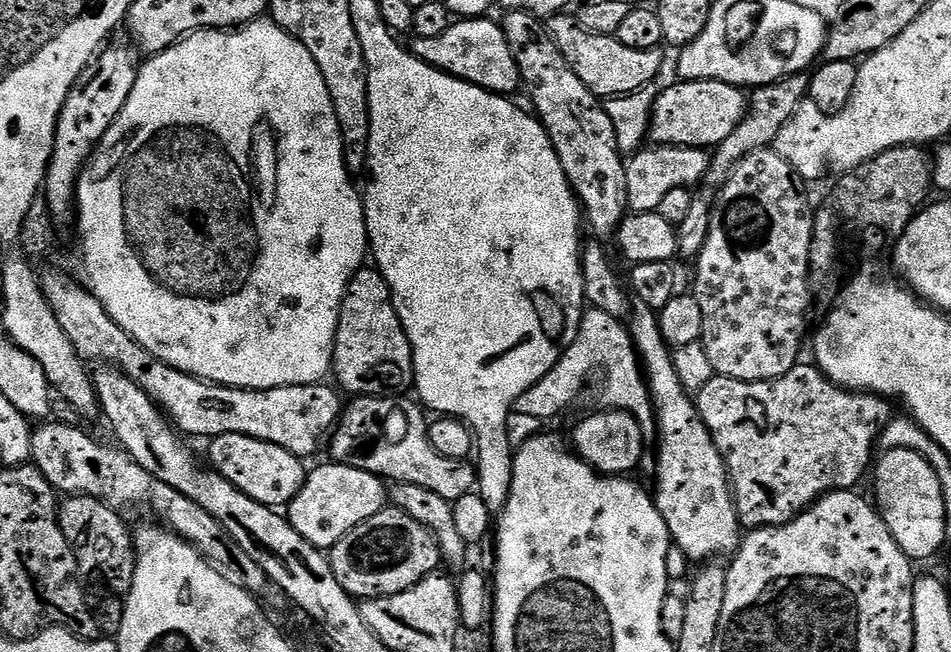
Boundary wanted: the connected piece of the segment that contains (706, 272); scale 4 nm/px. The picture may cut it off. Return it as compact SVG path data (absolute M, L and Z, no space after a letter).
M763 148L761 152L750 154L732 171L732 175L723 188L719 189L712 213L712 225L710 234L704 243L704 249L698 257L700 264L700 281L696 284L694 295L698 306L702 306L702 318L704 319L704 334L702 341L706 354L710 358L715 375L734 378L742 382L754 382L755 380L773 380L779 376L785 376L792 368L795 368L801 359L800 347L804 344L804 331L808 328L808 307L812 304L812 288L808 285L808 272L812 268L810 262L810 244L814 234L814 200L808 197L804 177L797 174L794 166L790 164L782 153L772 148Z

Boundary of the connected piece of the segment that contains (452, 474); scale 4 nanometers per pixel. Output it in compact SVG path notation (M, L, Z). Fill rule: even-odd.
M358 396L349 399L340 417L340 423L331 433L332 456L337 464L349 464L358 470L366 470L370 474L383 478L388 482L397 484L413 484L414 486L426 486L426 490L434 490L434 494L453 501L462 498L474 491L476 486L476 466L471 459L459 460L458 458L446 458L434 450L434 446L428 437L429 421L424 420L426 412L419 403L390 396Z

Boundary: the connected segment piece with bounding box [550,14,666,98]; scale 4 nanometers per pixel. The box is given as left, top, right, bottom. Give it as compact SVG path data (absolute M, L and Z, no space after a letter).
M561 14L550 20L552 37L558 42L566 62L586 82L586 86L601 98L625 96L637 92L646 86L658 74L658 70L666 63L666 56L660 48L651 48L648 52L634 50L630 46L622 46L622 42L615 36L595 36L580 25L575 15Z

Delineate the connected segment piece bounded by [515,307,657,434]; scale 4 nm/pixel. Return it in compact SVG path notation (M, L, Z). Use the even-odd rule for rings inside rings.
M589 307L585 311L584 321L580 324L574 342L570 342L570 346L560 355L554 370L550 370L550 374L546 374L546 378L534 382L534 386L530 386L530 390L526 390L526 394L522 394L522 398L518 398L515 411L519 415L521 412L522 415L529 416L532 420L552 420L559 412L566 411L583 394L584 387L599 372L604 375L604 392L608 395L607 407L621 408L630 414L634 414L634 418L638 418L645 434L655 433L657 431L656 409L652 407L652 396L648 392L648 381L644 375L640 358L636 354L636 347L632 344L632 335L629 334L627 327L621 321L615 320L610 314L593 307Z

